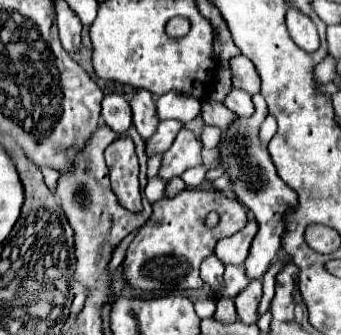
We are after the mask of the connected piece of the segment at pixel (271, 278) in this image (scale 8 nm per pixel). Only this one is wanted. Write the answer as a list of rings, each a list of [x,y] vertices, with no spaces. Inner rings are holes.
[[[279,257],[269,269],[267,269],[266,273],[263,277],[263,296],[258,306],[258,314],[259,316],[263,315],[270,308],[270,303],[275,294],[275,275],[279,273],[279,269],[285,265],[289,261],[289,257]]]

